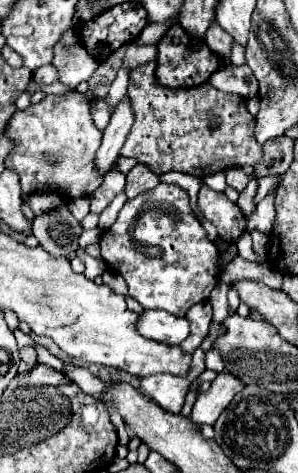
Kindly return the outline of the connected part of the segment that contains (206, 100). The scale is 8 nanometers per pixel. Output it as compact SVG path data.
M147 62L131 72L129 78L129 98L133 104L135 122L131 126L131 132L121 148L121 156L137 158L139 162L147 164L155 174L165 172L185 172L191 176L209 176L215 172L223 172L235 166L251 164L255 166L261 160L261 144L255 140L255 118L245 110L245 100L241 96L225 94L211 84L201 84L193 88L161 88L155 82L155 64Z

